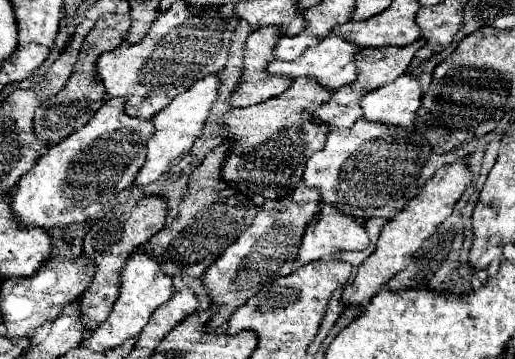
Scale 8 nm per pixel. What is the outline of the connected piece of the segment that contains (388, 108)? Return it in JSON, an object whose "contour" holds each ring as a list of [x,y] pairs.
{"contour":[[[401,74],[393,82],[383,84],[381,88],[363,96],[363,116],[369,122],[395,124],[395,126],[413,126],[417,110],[421,108],[423,90],[417,78]]]}

